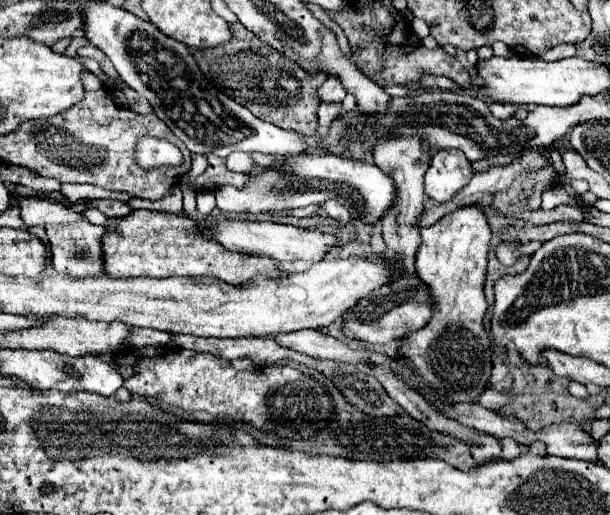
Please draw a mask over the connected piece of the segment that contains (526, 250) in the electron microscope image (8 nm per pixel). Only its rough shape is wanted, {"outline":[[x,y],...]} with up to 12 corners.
{"outline":[[538,241],[524,245],[500,243],[496,257],[502,265],[514,265],[524,255],[534,255]]}

